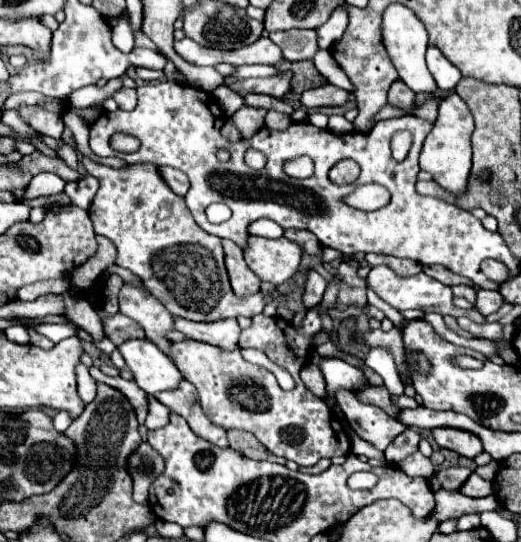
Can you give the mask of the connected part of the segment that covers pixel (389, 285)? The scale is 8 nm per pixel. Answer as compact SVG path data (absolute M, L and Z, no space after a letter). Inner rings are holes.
M379 265L379 267L373 267L367 275L367 283L369 287L373 287L373 291L385 299L389 305L393 305L395 309L403 311L403 309L419 309L423 313L441 313L441 315L451 315L451 317L469 317L473 319L475 323L485 323L485 317L479 315L477 309L471 309L471 311L465 311L465 309L459 309L453 305L453 293L451 293L451 287L445 287L443 283L439 283L437 279L433 277L427 277L425 273L417 273L413 277L401 277L397 275L393 269L385 267L385 265Z

